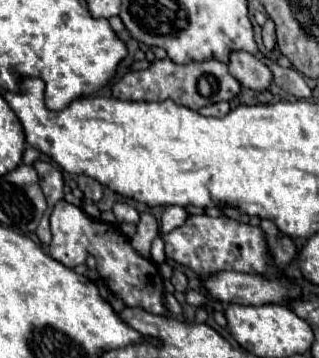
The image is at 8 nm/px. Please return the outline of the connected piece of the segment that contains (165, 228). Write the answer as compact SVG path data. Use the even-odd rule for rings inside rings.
M172 205L172 207L166 207L166 211L162 213L162 219L160 219L160 235L170 233L172 229L180 227L184 221L188 219L188 211L184 207L178 207L178 205Z

